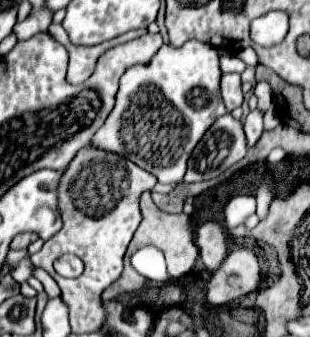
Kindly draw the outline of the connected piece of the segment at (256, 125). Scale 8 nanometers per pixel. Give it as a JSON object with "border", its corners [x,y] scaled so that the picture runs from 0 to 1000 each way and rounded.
{"border":[[[839,323],[806,329],[787,359],[787,389],[800,407],[800,430],[819,430],[839,412],[839,401],[852,395],[852,329],[839,329]]]}

